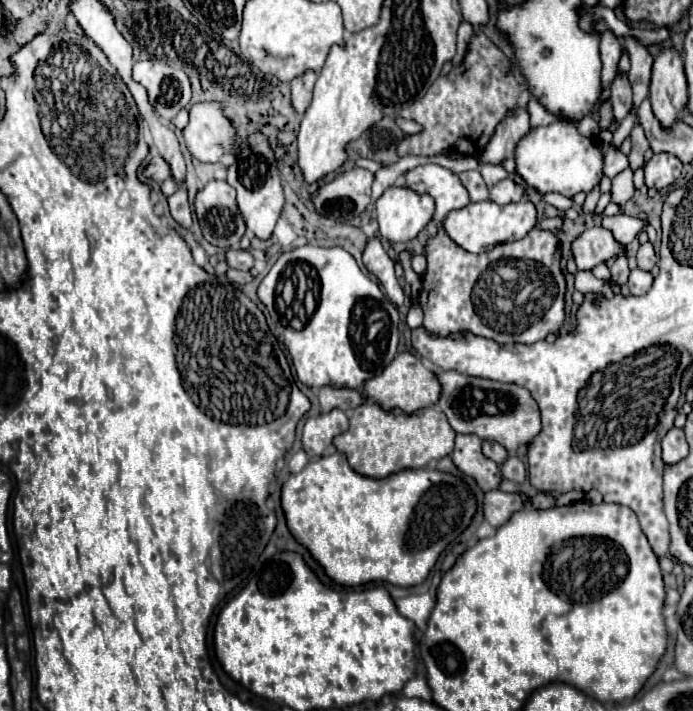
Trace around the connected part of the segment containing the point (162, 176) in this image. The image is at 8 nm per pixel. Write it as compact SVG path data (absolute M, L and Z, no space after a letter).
M155 155L149 163L149 167L145 169L145 175L155 179L155 181L165 181L167 177L171 177L171 167L161 155Z

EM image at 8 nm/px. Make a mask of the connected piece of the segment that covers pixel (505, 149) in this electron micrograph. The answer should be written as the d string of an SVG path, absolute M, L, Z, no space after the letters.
M523 107L511 109L507 117L497 125L491 141L483 151L483 163L499 165L503 159L513 157L517 141L529 131L529 113Z

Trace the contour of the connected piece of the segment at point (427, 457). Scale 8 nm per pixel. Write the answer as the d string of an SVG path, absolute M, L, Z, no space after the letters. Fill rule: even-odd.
M363 403L353 409L349 429L333 439L337 451L345 453L351 469L359 475L385 479L405 469L421 469L453 451L455 431L451 429L445 413L437 407L425 407L411 415L403 411L385 413L375 403Z

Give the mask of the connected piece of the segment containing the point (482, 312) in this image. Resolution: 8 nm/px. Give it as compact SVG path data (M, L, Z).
M531 229L523 239L513 243L501 243L491 251L473 255L457 247L443 231L429 237L425 243L427 271L423 275L423 287L419 293L419 305L425 313L423 327L433 337L447 337L451 333L473 333L495 343L523 343L533 345L545 339L549 333L557 333L565 319L565 279L559 269L559 241L551 231Z

